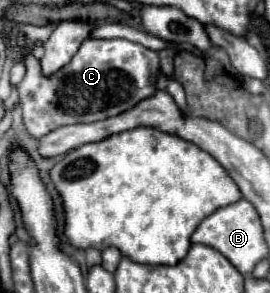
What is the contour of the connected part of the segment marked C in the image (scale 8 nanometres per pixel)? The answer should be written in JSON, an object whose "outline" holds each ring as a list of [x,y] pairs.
{"outline":[[[125,38],[113,40],[85,40],[67,66],[55,76],[39,72],[39,60],[25,54],[25,78],[19,84],[19,98],[23,110],[23,126],[31,138],[45,136],[47,132],[67,124],[89,124],[105,120],[131,110],[141,100],[155,94],[157,86],[153,72],[159,70],[159,54]]]}

